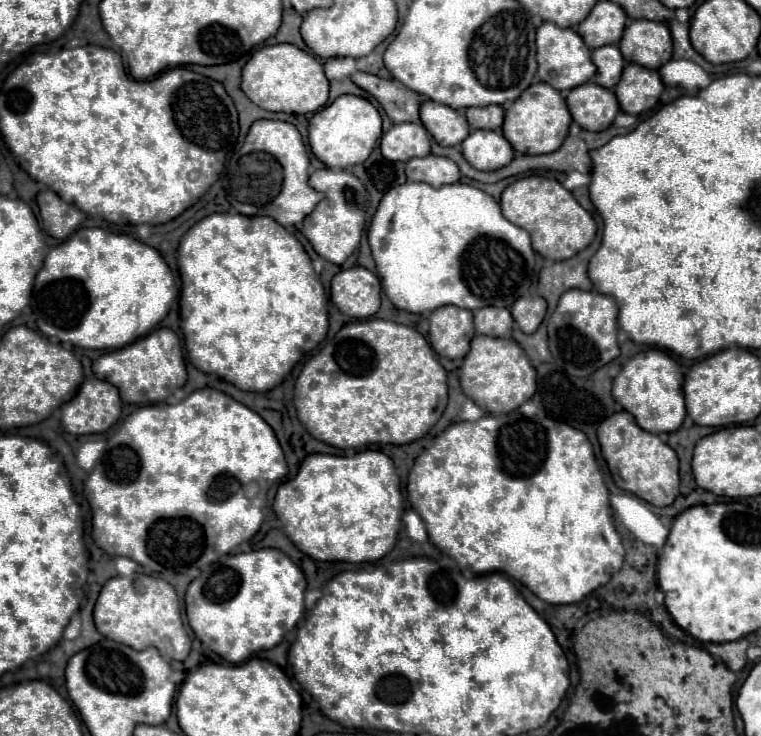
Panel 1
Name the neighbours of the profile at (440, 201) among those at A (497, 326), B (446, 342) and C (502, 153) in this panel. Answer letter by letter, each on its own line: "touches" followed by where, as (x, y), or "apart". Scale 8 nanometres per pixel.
A: touches (492, 306)
B: touches (451, 305)
C: apart

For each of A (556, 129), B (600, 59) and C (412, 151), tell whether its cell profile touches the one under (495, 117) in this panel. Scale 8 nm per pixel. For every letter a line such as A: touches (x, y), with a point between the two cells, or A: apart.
A: touches (504, 118)
B: apart
C: apart

